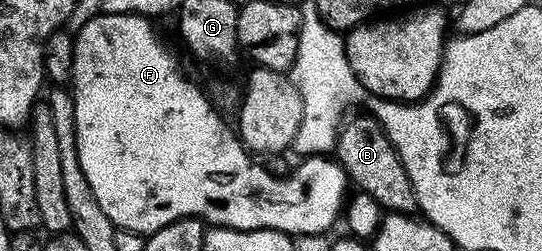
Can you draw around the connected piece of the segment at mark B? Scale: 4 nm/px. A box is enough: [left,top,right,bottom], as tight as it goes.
[336,114,419,213]

